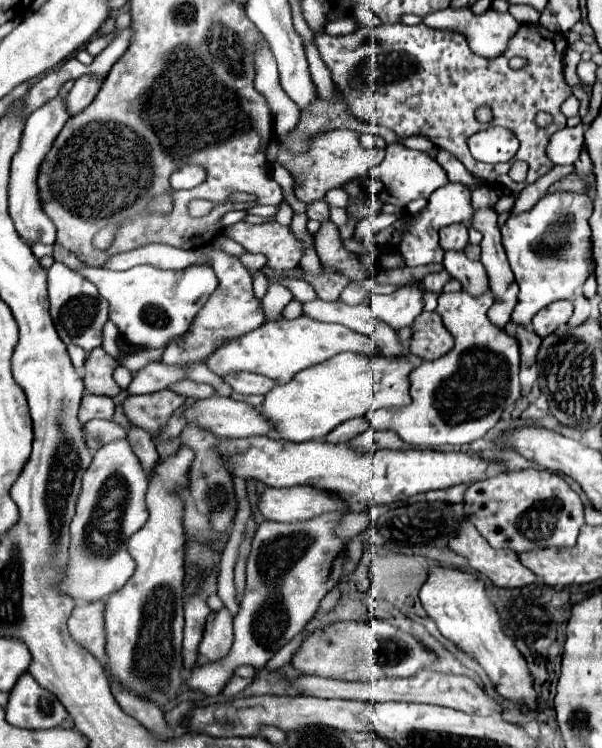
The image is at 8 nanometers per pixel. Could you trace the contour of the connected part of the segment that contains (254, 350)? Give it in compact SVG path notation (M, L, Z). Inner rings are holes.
M300 315L298 319L290 319L290 321L288 319L266 321L262 327L258 327L258 331L250 331L248 335L243 335L240 339L218 348L206 360L206 364L220 377L224 377L230 371L250 371L250 373L266 375L276 383L286 383L298 371L324 363L326 359L344 351L370 355L370 357L380 355L380 351L376 349L370 337L350 331L348 327L342 327L338 323L322 323L306 315Z

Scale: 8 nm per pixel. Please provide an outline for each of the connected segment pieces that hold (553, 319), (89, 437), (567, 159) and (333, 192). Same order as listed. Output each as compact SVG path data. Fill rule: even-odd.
M558 301L550 303L550 307L538 311L532 319L532 329L538 337L552 335L560 325L564 325L572 315L572 303L570 301Z
M94 419L94 421L86 423L82 431L86 431L86 445L90 449L98 449L100 445L106 445L114 439L126 437L126 431L118 423L102 421L102 419Z
M578 123L576 127L564 127L554 133L548 143L548 155L556 165L572 165L582 149L586 125Z
M330 189L324 199L330 207L348 207L350 203L350 195L344 189Z

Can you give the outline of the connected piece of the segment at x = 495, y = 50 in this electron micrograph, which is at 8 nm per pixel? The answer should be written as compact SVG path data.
M454 7L426 15L424 23L434 29L452 29L452 31L466 35L470 49L482 57L498 57L506 49L508 39L516 33L520 26L509 12L500 13L494 9L488 9L486 15L472 15L470 9L454 9Z

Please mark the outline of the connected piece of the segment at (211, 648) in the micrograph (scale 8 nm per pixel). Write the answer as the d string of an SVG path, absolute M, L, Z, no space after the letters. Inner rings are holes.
M220 609L218 613L212 613L208 617L198 653L206 661L218 661L228 655L230 647L232 647L232 615L226 609Z

